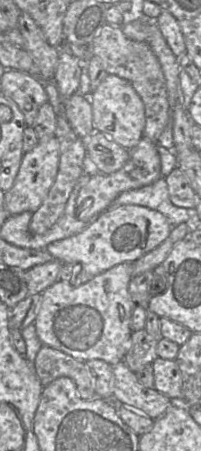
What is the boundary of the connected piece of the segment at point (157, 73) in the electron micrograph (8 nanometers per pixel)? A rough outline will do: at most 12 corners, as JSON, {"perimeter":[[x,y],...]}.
{"perimeter":[[106,24],[80,61],[130,82],[145,107],[143,138],[152,142],[170,113],[160,62],[144,41]]}

